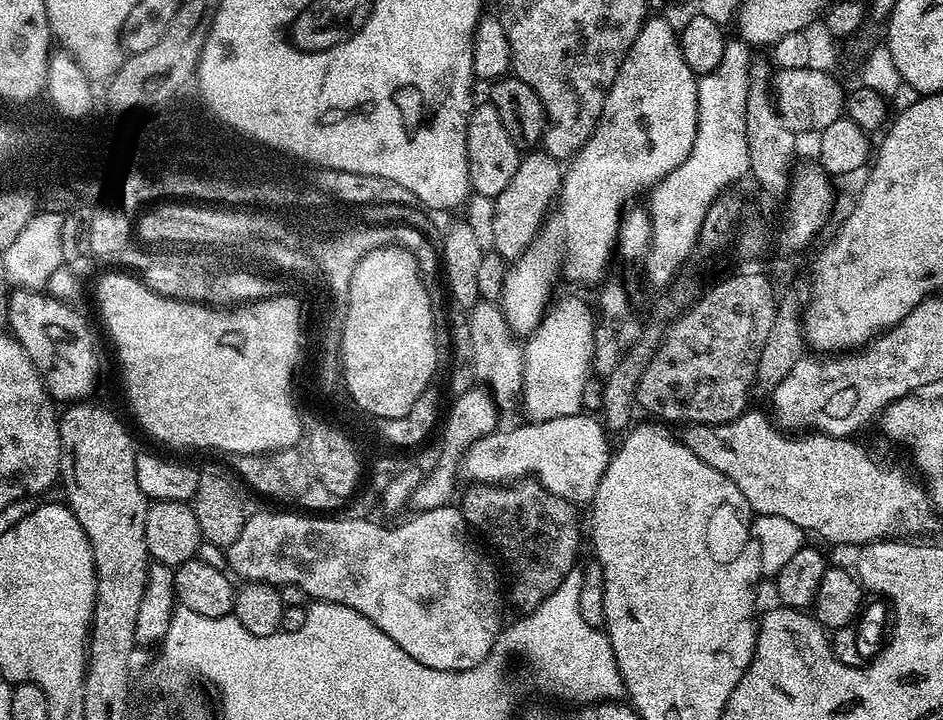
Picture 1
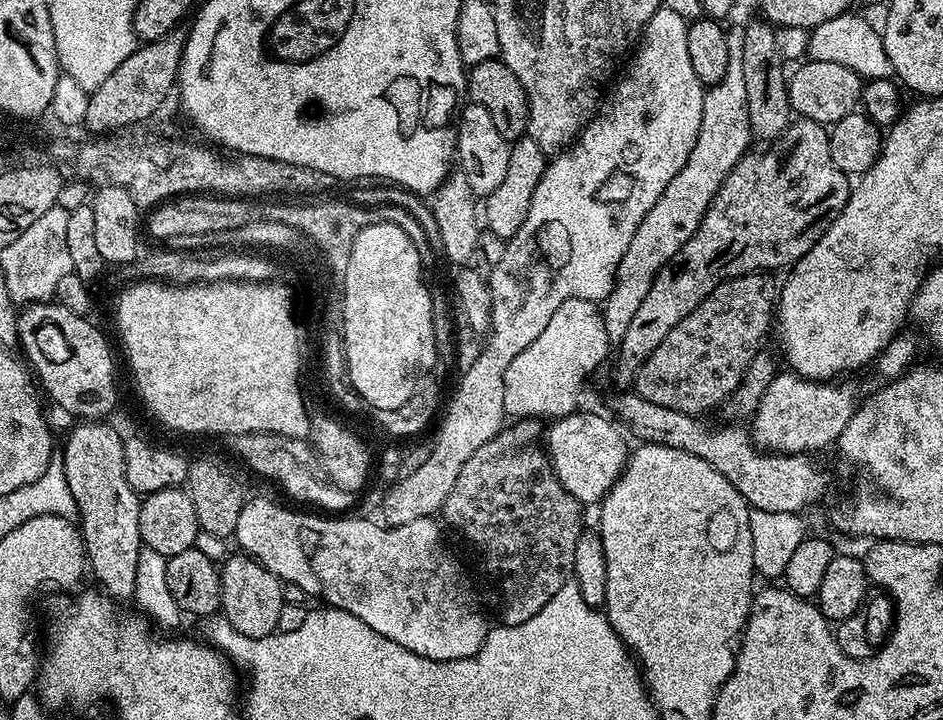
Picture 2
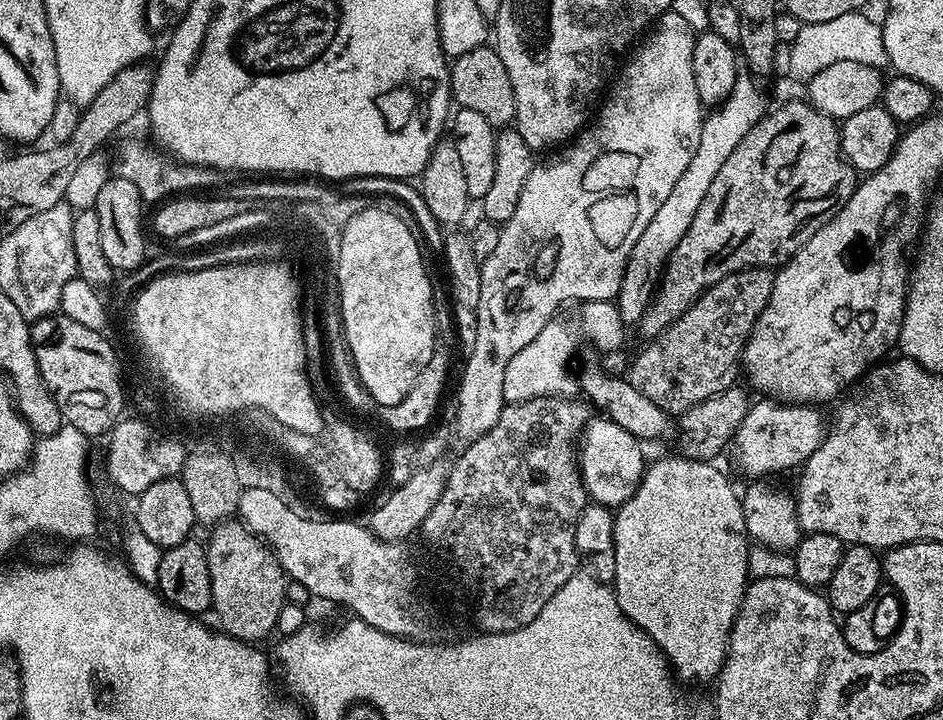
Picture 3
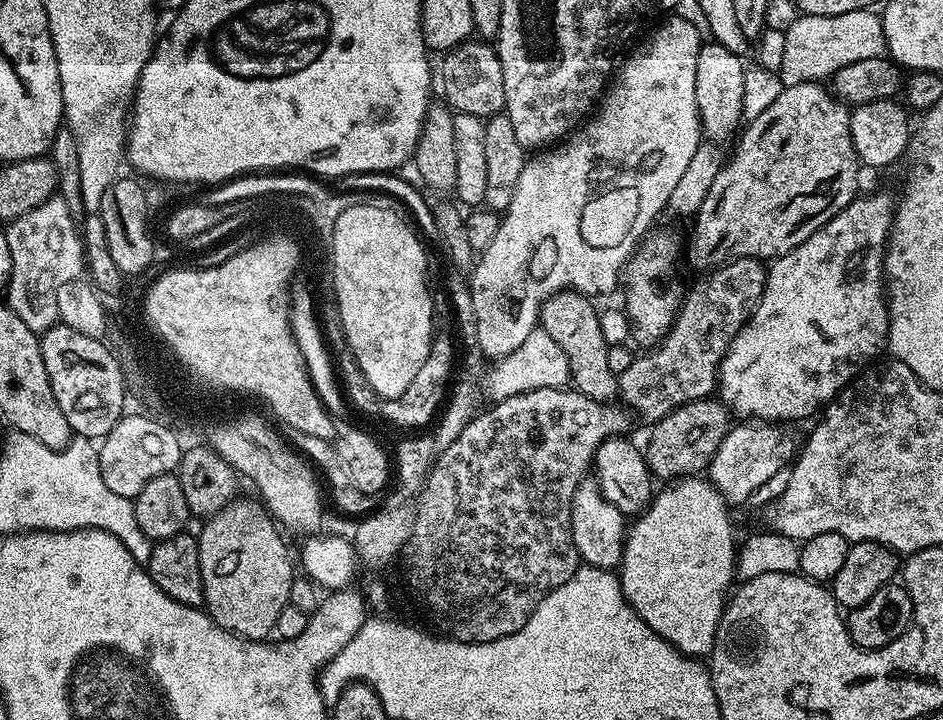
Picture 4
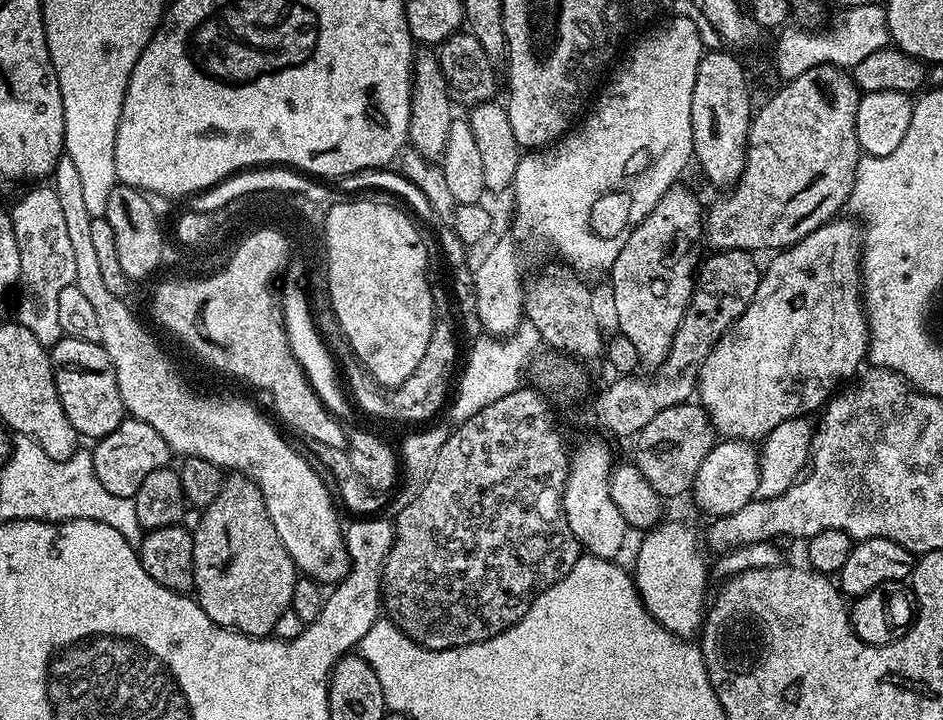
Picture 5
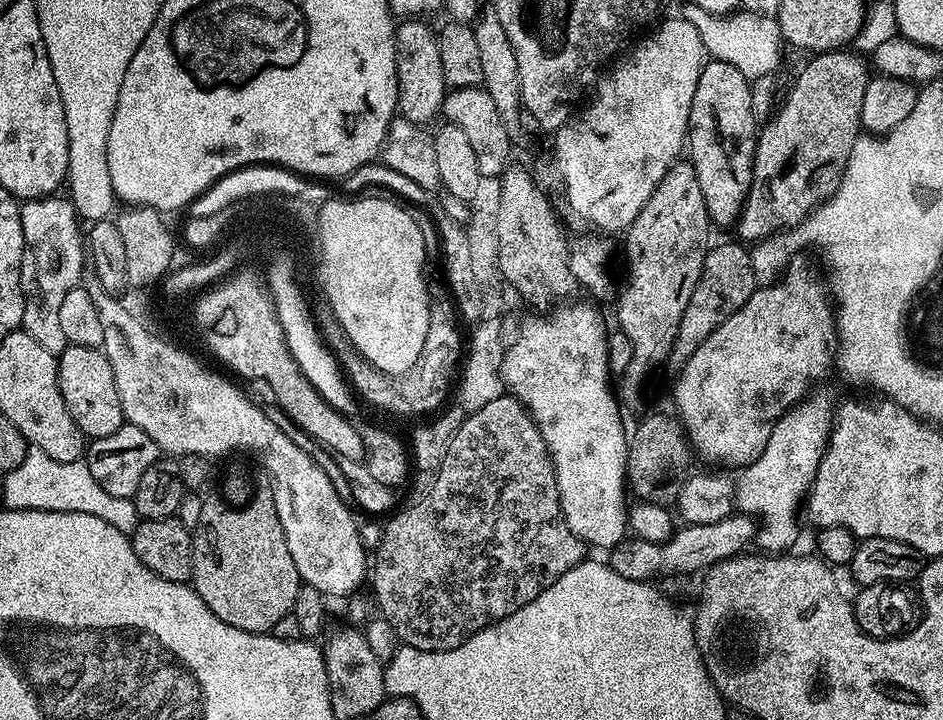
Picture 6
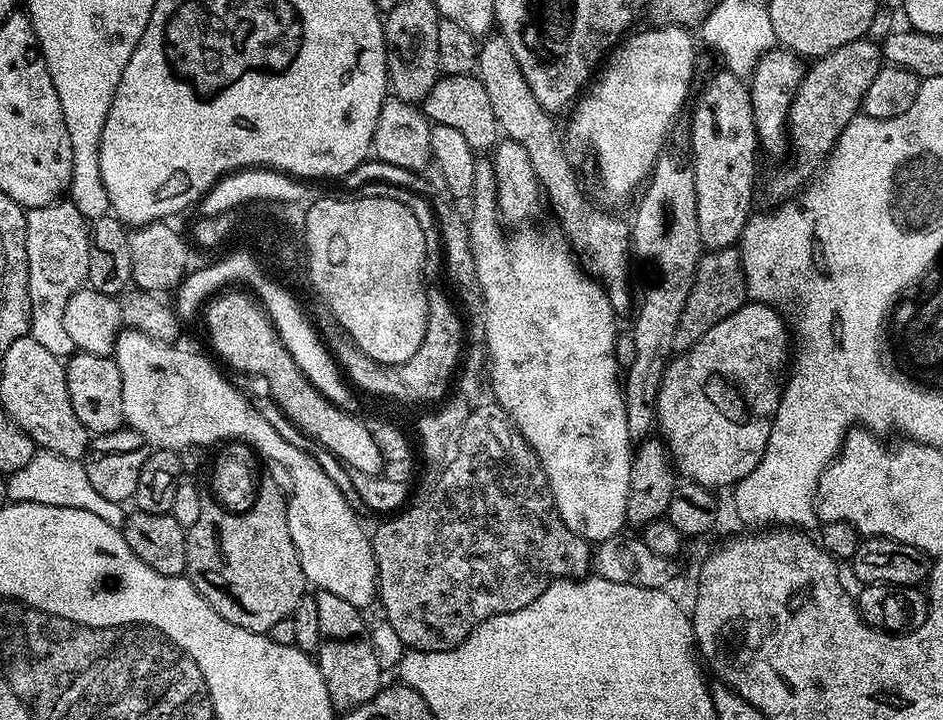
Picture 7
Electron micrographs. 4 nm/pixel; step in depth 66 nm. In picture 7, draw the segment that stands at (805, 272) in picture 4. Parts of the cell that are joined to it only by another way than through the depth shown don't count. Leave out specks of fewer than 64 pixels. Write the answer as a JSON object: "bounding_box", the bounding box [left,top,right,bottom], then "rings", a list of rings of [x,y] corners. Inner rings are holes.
{"bounding_box":[656,302,790,490],"rings":[[[759,302],[744,303],[738,310],[734,310],[734,314],[730,314],[730,318],[722,318],[722,322],[718,322],[718,326],[713,326],[712,329],[706,330],[706,334],[702,334],[702,338],[693,348],[685,348],[679,354],[673,355],[669,359],[668,368],[664,371],[664,377],[662,378],[660,393],[656,399],[656,422],[659,435],[668,445],[672,463],[677,473],[685,481],[700,484],[703,488],[709,490],[717,490],[716,488],[731,489],[742,478],[746,478],[746,474],[750,474],[750,470],[754,470],[754,466],[758,466],[758,462],[766,450],[766,442],[772,429],[772,418],[775,416],[776,408],[780,404],[782,377],[785,375],[786,365],[789,363],[789,360],[790,328],[786,323],[785,317],[772,305]]]}

